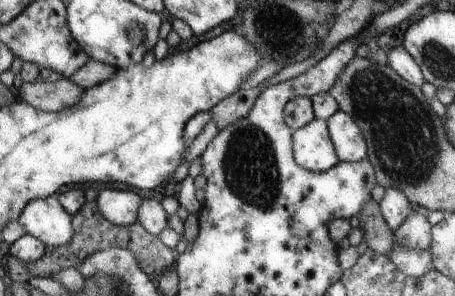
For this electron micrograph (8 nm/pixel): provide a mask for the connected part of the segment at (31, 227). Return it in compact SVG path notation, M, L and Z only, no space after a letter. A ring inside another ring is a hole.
M56 194L31 201L19 215L19 220L27 233L46 247L66 245L75 236L74 217Z

